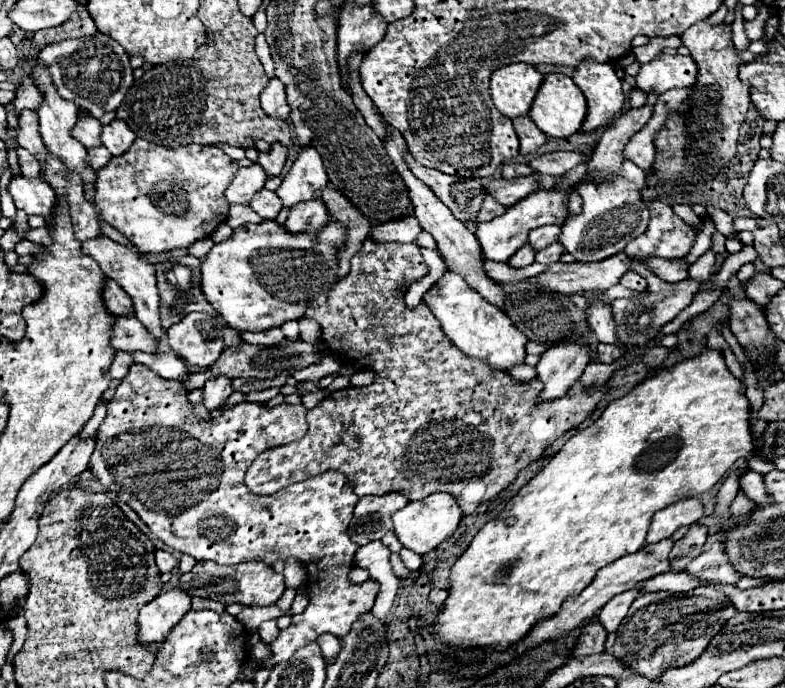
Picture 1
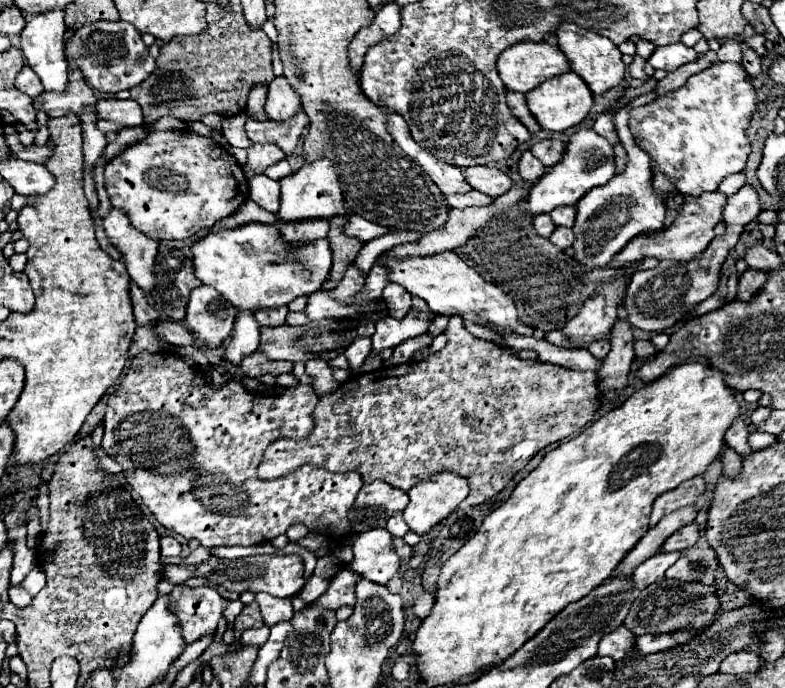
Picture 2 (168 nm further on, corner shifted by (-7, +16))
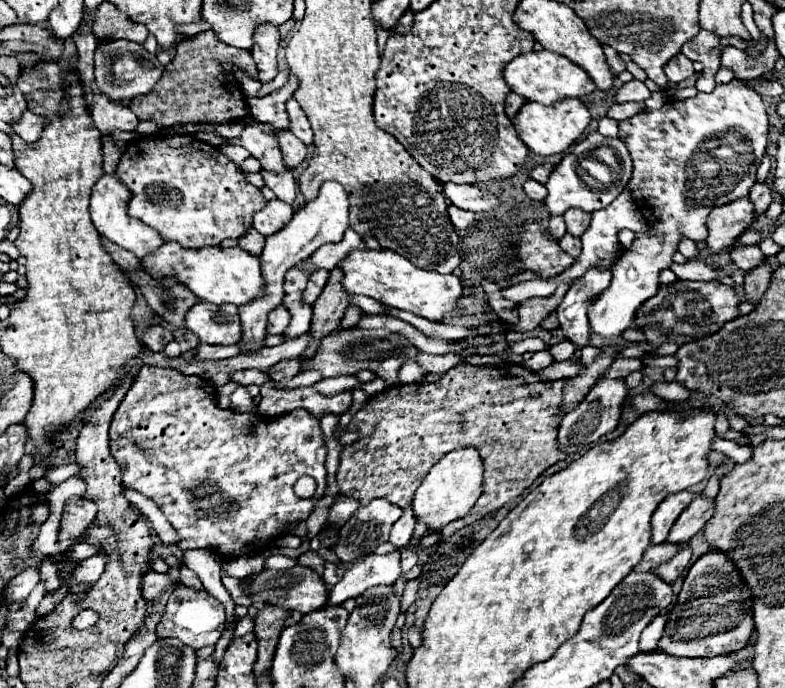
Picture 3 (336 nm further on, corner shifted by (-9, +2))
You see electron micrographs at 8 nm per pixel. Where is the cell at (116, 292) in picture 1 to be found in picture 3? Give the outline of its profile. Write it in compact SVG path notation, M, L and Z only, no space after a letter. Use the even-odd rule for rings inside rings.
M150 326L146 332L144 332L144 344L148 350L152 352L162 352L164 346L172 340L172 332L164 326Z

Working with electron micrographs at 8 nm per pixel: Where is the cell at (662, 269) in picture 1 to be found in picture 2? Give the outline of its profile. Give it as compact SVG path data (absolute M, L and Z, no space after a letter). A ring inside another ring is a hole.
M704 192L700 196L686 196L678 210L676 220L668 228L656 230L654 234L636 236L636 240L630 240L626 244L624 252L620 252L620 256L616 256L616 260L612 260L612 264L608 264L608 268L618 270L626 262L644 260L650 256L654 256L656 260L680 260L680 262L688 262L688 260L696 258L700 252L704 252L704 248L714 238L714 226L722 220L724 204L726 204L726 196L722 196L720 192Z

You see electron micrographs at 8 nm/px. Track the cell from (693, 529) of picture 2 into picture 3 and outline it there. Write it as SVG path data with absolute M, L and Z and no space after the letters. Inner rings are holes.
M664 542L664 544L658 544L658 546L650 546L650 548L644 552L642 560L638 562L636 570L638 570L638 572L654 570L654 568L658 568L662 562L670 560L676 552L678 552L678 548L676 548L674 544L670 544L670 542Z

